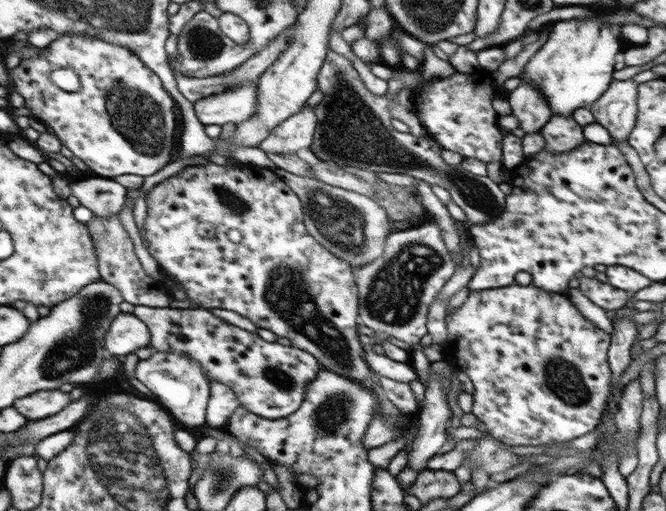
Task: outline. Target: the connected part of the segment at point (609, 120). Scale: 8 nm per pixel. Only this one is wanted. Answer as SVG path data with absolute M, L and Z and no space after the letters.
M613 79L604 94L588 106L595 122L604 126L610 133L612 144L627 141L635 127L638 85L633 79Z

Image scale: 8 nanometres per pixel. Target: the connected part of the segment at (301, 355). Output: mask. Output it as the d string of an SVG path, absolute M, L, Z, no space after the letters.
M138 305L134 307L132 314L136 315L136 318L143 319L150 327L152 348L164 353L179 353L200 363L211 383L222 383L230 387L236 394L236 399L240 401L240 407L262 418L282 419L297 412L304 401L306 385L316 379L318 371L322 368L312 354L292 346L282 346L277 342L266 342L258 334L250 334L247 330L224 322L214 316L210 309L180 309L170 306L156 308Z

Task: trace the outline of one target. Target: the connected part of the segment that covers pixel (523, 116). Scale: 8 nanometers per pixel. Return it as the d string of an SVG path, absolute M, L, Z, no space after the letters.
M525 78L516 89L509 92L511 112L527 134L535 134L550 120L553 115L547 100L541 92Z

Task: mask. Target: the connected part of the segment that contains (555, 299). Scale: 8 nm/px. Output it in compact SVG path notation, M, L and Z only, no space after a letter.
M514 283L500 288L470 291L462 306L453 312L445 317L448 329L448 339L442 344L442 348L445 349L445 361L448 365L454 365L466 373L474 383L472 414L479 422L482 422L490 436L509 446L540 446L540 444L566 442L566 440L580 438L592 432L601 423L604 412L608 410L612 390L612 371L608 363L611 335L586 319L566 294L550 292L532 284L522 286Z

